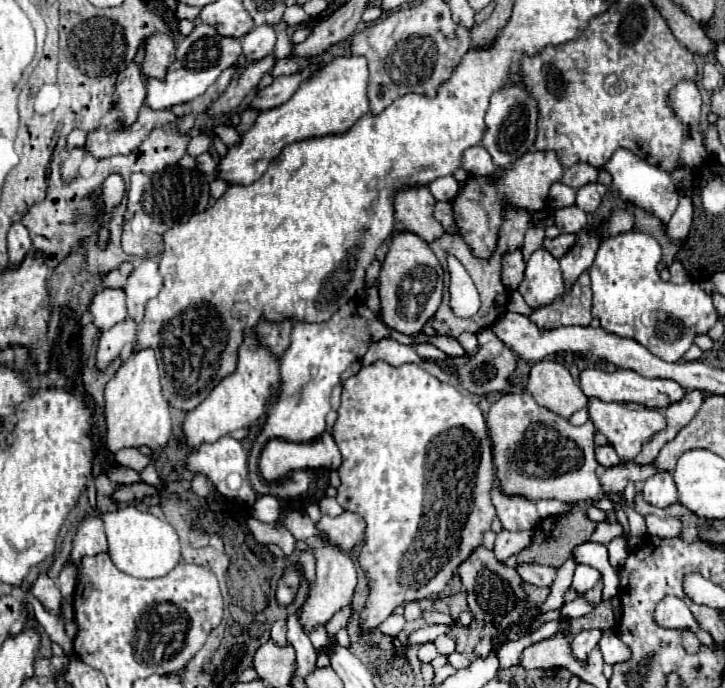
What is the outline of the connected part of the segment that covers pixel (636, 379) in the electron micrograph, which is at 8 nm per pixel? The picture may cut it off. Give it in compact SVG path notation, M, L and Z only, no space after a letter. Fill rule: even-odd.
M583 369L579 375L579 387L587 397L597 397L601 401L619 401L619 403L641 403L645 407L667 407L685 397L685 389L669 379L647 379L635 371L617 369L615 373L607 373L603 369Z

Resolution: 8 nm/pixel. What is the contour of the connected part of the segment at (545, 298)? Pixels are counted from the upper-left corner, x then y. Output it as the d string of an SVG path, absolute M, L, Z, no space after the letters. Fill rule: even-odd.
M537 249L527 261L525 277L517 291L531 309L537 309L561 299L567 291L571 291L571 287L563 281L559 261L545 249Z

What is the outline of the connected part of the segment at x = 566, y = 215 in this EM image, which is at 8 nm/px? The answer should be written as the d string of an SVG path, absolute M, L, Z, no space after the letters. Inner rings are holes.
M565 207L565 209L557 209L555 211L555 225L561 233L579 233L581 227L587 227L587 215L577 207Z

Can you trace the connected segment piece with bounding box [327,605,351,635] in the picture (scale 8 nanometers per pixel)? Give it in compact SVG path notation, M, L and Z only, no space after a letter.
M351 605L343 607L343 609L327 623L327 633L329 633L329 635L335 635L339 629L343 629L343 627L347 625L349 617L351 617Z

